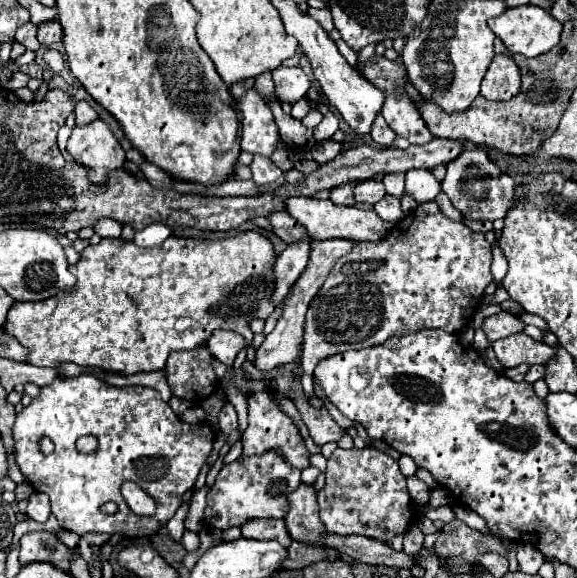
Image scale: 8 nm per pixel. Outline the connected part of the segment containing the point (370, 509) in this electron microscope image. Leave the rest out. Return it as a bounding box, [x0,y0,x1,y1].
[319,447,413,541]

